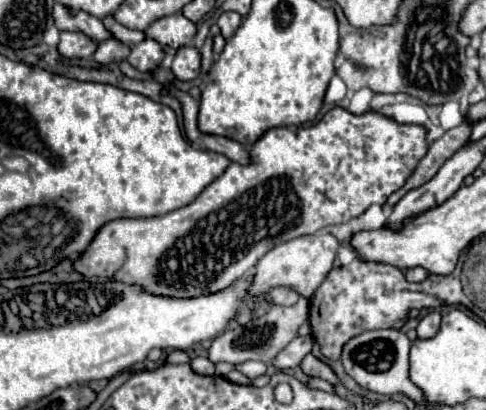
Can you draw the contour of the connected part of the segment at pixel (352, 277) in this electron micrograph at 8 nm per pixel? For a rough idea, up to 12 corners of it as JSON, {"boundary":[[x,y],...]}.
{"boundary":[[357,258],[309,300],[325,358],[363,330],[401,330],[409,310],[465,304],[459,276],[411,284]]}

